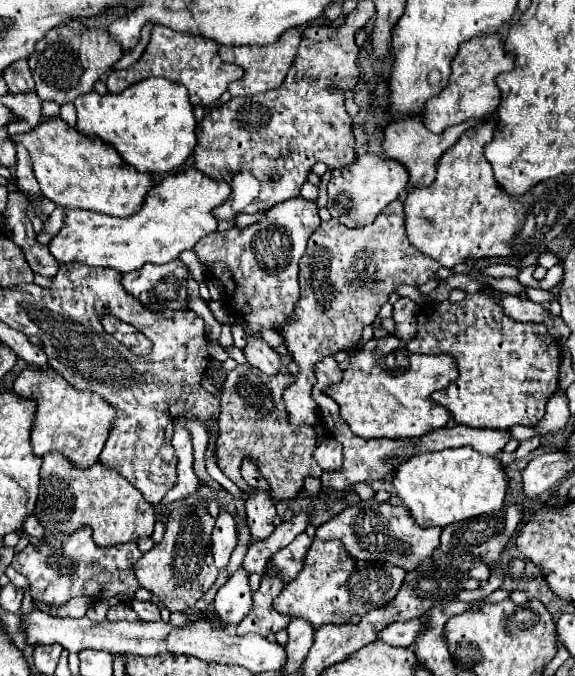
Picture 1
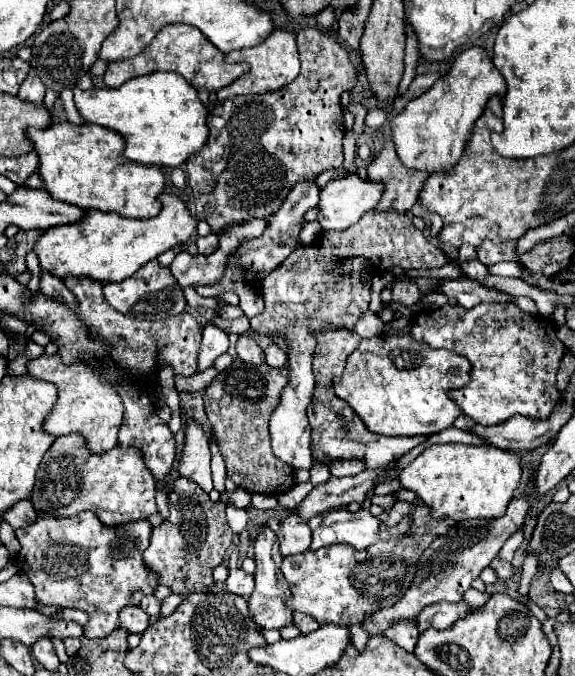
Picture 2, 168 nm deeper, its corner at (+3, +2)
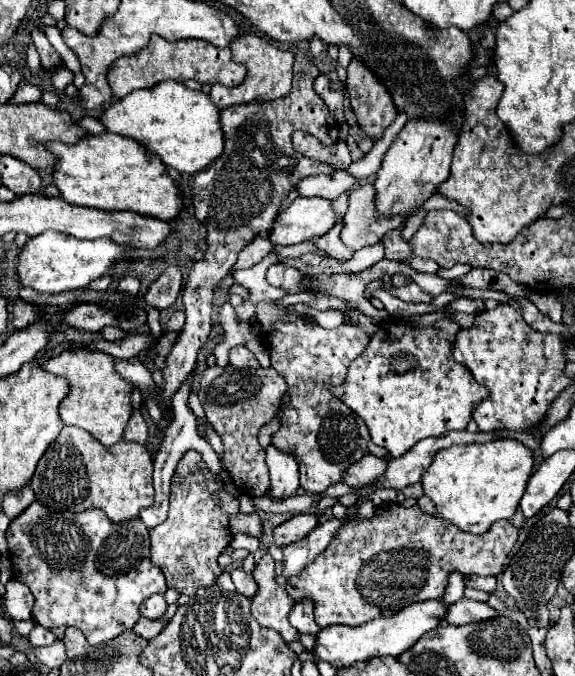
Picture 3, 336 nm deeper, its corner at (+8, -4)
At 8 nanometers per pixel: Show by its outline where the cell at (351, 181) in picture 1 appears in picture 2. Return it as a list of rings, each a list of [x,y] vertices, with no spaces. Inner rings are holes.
[[[357,172],[347,174],[343,178],[331,180],[323,190],[321,190],[321,214],[319,214],[319,224],[323,230],[345,230],[353,226],[365,212],[373,210],[377,202],[381,200],[381,186],[377,182],[369,182],[367,178],[361,178]]]

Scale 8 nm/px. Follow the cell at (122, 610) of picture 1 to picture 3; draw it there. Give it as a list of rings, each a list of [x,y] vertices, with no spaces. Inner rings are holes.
[[[140,618],[136,622],[136,626],[134,626],[134,632],[140,634],[142,638],[152,640],[154,636],[158,636],[164,630],[164,624],[166,622],[162,622],[162,620],[146,620],[146,618]]]

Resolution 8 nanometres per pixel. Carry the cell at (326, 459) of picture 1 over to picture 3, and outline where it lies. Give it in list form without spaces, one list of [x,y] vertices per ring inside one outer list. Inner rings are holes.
[[[366,454],[362,460],[352,464],[344,472],[344,482],[348,486],[360,488],[364,484],[370,484],[372,480],[378,480],[384,474],[384,468],[388,468],[388,458],[378,458],[374,454]]]

